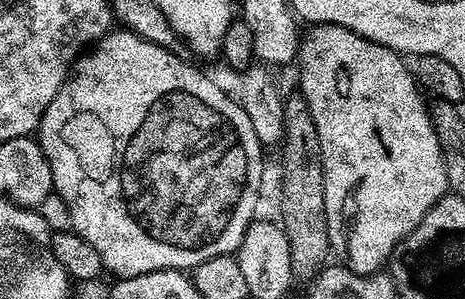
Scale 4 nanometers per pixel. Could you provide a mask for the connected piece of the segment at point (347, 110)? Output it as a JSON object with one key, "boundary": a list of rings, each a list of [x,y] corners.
{"boundary":[[[317,24],[307,30],[308,37],[305,40],[303,37],[298,44],[298,91],[306,98],[310,118],[314,118],[314,126],[318,126],[328,243],[343,267],[359,276],[370,276],[391,261],[401,242],[449,191],[438,134],[434,134],[430,108],[427,103],[424,105],[422,89],[410,74],[401,53],[359,36],[341,24]]]}

